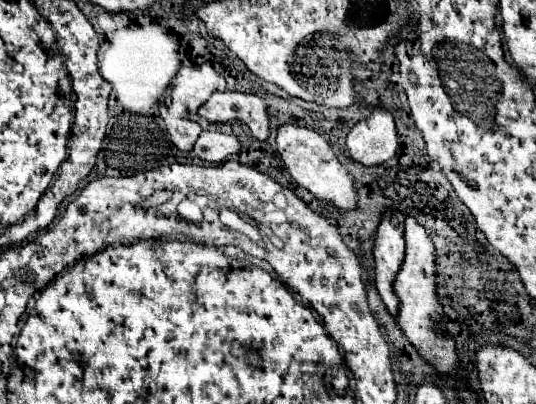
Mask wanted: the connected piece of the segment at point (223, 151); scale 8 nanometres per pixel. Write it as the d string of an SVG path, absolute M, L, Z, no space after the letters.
M209 132L200 134L190 153L204 161L222 163L234 157L238 151L240 151L240 141L234 135Z

